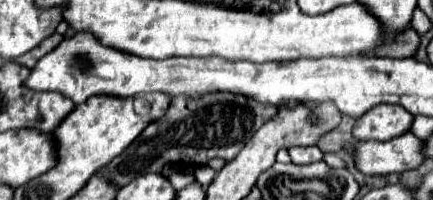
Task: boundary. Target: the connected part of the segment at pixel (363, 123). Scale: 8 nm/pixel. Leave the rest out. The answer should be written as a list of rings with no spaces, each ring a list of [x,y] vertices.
[[[383,104],[379,108],[371,108],[371,112],[363,114],[353,128],[353,138],[357,140],[391,140],[409,132],[413,124],[413,116],[405,108],[395,108],[395,104]]]

